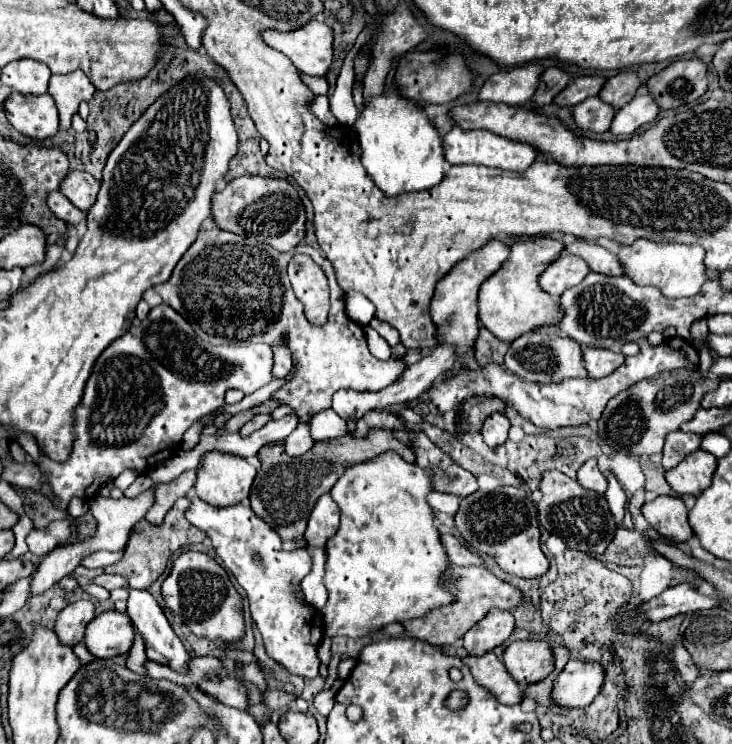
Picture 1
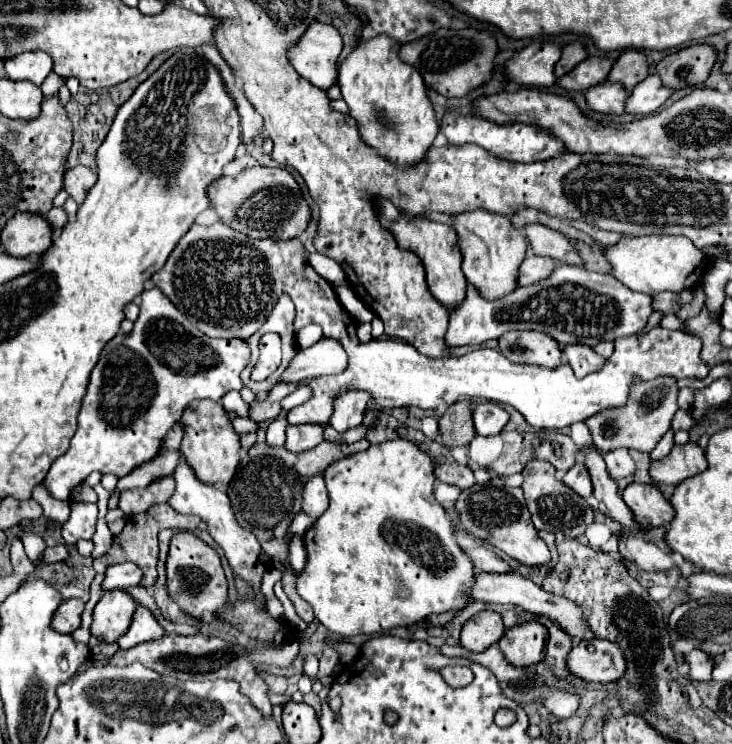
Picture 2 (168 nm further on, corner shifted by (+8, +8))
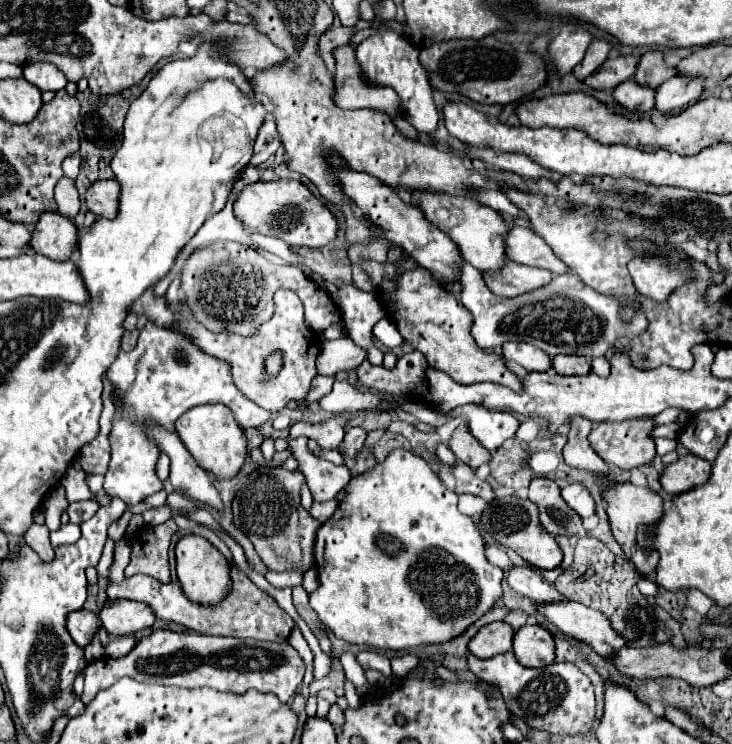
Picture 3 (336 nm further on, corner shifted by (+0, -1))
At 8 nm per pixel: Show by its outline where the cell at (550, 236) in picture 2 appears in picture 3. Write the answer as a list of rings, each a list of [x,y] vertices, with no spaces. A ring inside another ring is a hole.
[[[516,225],[506,233],[504,243],[506,243],[506,259],[514,263],[548,269],[552,273],[568,271],[568,267],[564,267],[564,263],[560,263],[560,259],[556,259],[552,249],[544,243],[544,239],[540,239],[532,229]]]

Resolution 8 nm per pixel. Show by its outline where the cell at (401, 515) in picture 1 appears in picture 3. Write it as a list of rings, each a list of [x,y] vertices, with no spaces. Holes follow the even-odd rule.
[[[396,449],[392,451],[382,463],[374,465],[372,469],[368,469],[362,475],[352,477],[352,481],[348,483],[348,493],[344,497],[344,501],[336,507],[334,515],[320,527],[318,537],[316,537],[316,547],[314,547],[314,563],[318,567],[318,577],[320,577],[320,587],[310,593],[310,605],[312,609],[318,613],[320,621],[332,629],[332,633],[338,639],[344,639],[348,643],[354,645],[368,645],[374,649],[394,649],[394,651],[402,651],[402,649],[414,649],[420,645],[432,645],[432,643],[446,643],[456,639],[458,635],[462,635],[472,623],[476,623],[484,613],[488,613],[496,601],[502,597],[502,579],[504,573],[500,567],[492,565],[486,555],[484,555],[484,539],[478,533],[474,521],[468,515],[462,515],[456,507],[458,495],[446,491],[438,477],[432,473],[430,465],[418,457],[416,453],[404,451],[404,449]]]

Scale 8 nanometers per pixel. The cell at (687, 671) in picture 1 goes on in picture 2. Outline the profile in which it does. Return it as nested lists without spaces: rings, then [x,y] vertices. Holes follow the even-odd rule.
[[[692,650],[684,656],[684,662],[688,662],[688,666],[690,666],[690,678],[692,680],[700,680],[700,682],[710,680],[710,672],[714,668],[712,656],[704,654],[702,650]]]

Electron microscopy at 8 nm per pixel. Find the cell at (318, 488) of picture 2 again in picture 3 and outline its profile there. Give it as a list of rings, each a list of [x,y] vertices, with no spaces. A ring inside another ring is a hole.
[[[288,439],[288,449],[294,451],[294,457],[300,463],[300,471],[308,481],[314,501],[334,499],[336,493],[348,485],[350,471],[344,465],[332,465],[314,457],[308,451],[306,443],[308,439]]]

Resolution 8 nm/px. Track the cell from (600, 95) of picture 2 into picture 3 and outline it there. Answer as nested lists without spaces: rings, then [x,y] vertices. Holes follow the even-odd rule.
[[[630,79],[614,89],[614,99],[632,113],[646,113],[654,109],[654,93],[654,89],[638,85],[634,79]]]

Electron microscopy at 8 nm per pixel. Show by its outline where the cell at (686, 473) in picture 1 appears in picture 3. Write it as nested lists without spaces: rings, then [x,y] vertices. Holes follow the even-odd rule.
[[[684,455],[664,469],[660,477],[660,485],[666,493],[678,495],[692,487],[702,485],[704,479],[708,479],[710,469],[712,465],[706,459],[700,459],[696,455]]]

